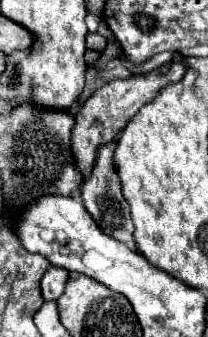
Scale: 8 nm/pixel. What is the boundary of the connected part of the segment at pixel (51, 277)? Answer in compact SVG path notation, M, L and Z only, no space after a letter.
M50 265L48 271L42 277L42 283L40 283L44 301L56 301L62 295L62 291L66 289L66 279L68 277L70 277L68 271L62 271L62 267Z

